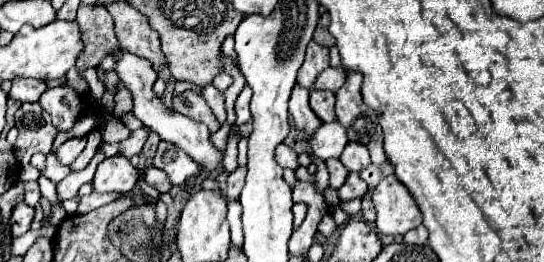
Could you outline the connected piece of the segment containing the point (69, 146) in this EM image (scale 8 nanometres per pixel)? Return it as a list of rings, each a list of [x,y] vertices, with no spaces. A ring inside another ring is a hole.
[[[74,137],[74,139],[68,139],[64,145],[60,145],[60,149],[56,151],[56,157],[62,165],[70,165],[80,151],[84,151],[86,147],[86,137]]]

